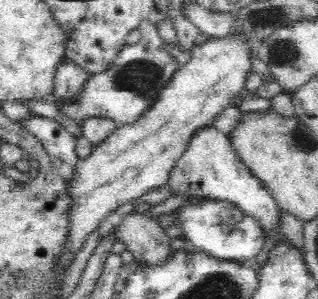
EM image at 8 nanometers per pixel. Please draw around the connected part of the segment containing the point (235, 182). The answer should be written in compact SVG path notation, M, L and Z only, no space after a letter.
M214 126L199 129L193 135L186 151L170 171L166 182L172 187L170 189L172 195L194 195L233 203L244 212L244 215L250 216L250 219L256 220L256 224L260 224L268 245L278 241L276 235L280 235L282 210L262 182L252 175L236 155L229 138Z

